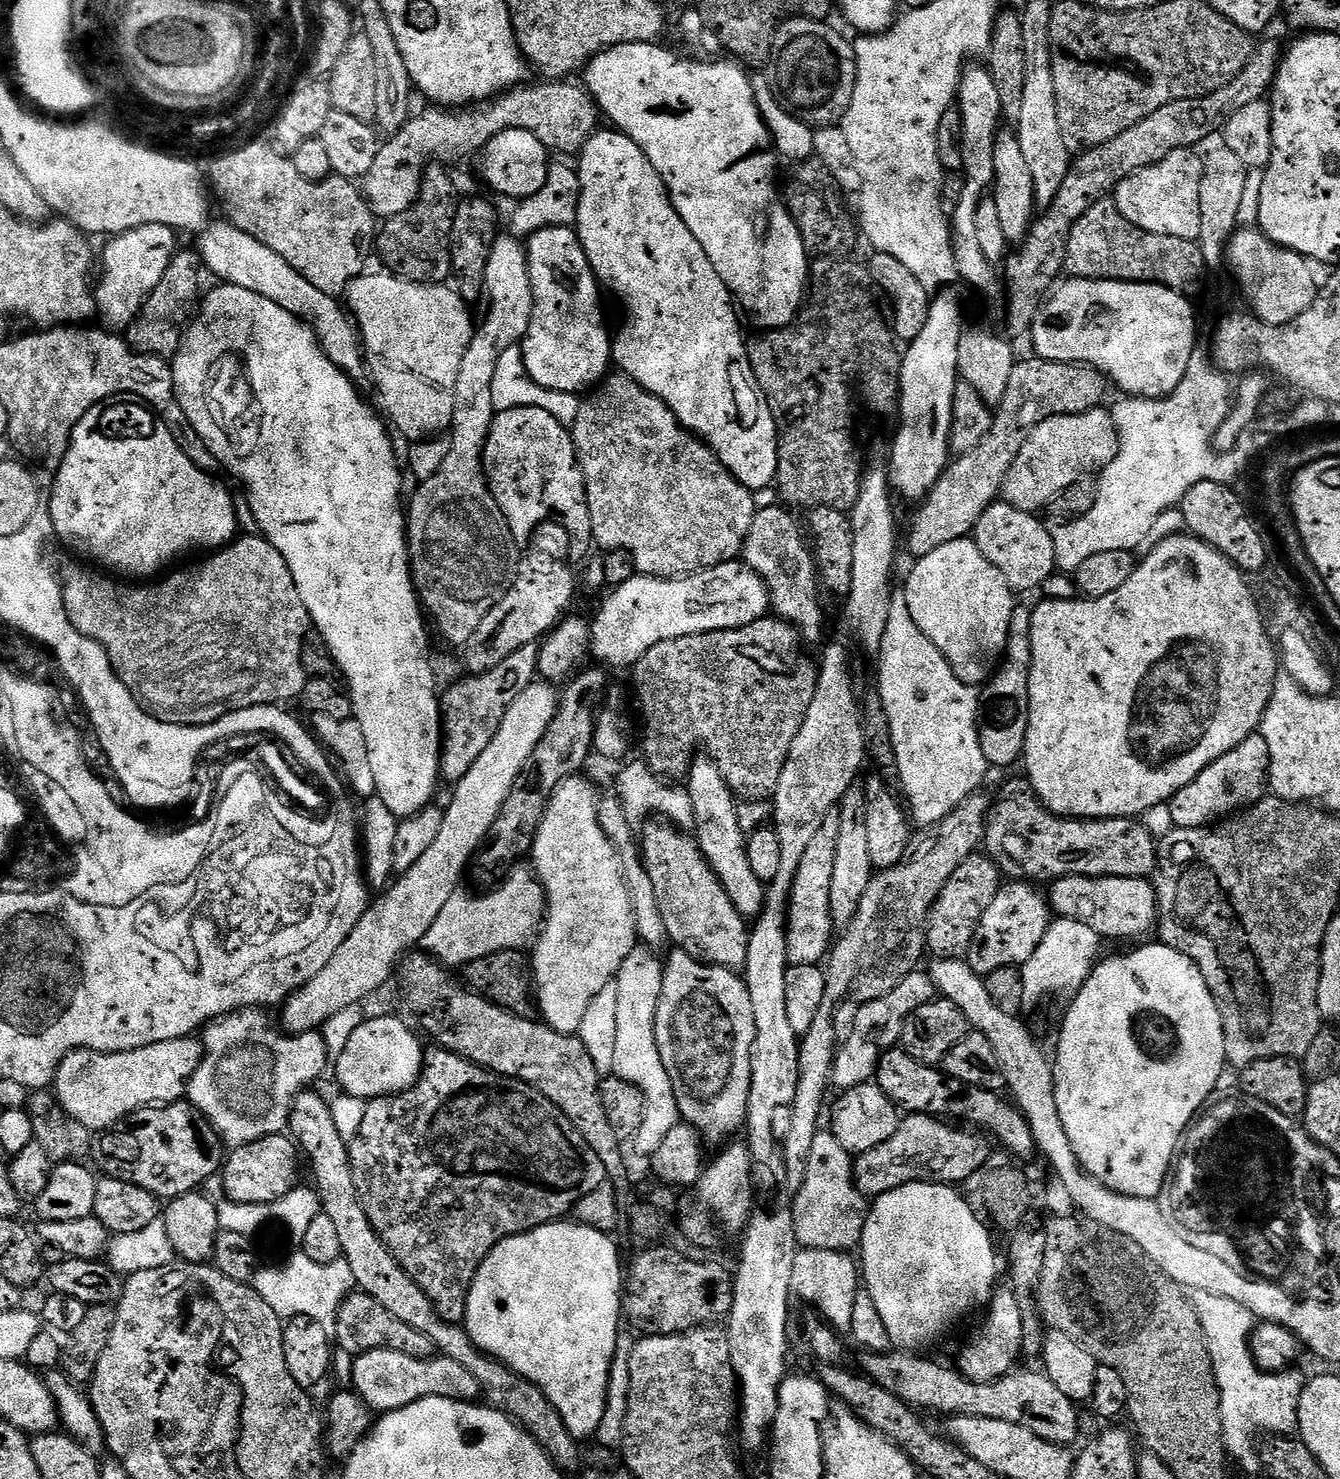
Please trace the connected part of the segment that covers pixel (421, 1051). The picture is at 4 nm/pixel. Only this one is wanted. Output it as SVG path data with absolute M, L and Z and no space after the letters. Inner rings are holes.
M376 1016L365 1019L350 1037L345 1050L334 1060L336 1080L343 1091L364 1101L377 1096L394 1096L416 1084L424 1070L426 1048L396 1016Z

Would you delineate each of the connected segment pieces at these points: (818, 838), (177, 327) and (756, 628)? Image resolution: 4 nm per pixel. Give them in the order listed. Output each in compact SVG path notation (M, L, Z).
M839 811L826 814L826 822L822 822L822 830L818 830L810 841L806 858L802 858L802 866L798 866L798 874L792 883L792 898L788 901L789 965L820 964L833 947L830 882L834 879L834 850L838 850L839 821Z
M177 251L176 257L166 266L166 274L162 274L162 282L154 286L154 290L146 298L138 318L131 328L127 329L126 339L138 352L146 356L175 357L180 351L184 333L197 311L202 300L200 292L200 272L202 261L199 251Z
M765 618L741 628L727 628L721 632L694 634L686 638L670 638L670 642L658 642L653 648L646 650L646 654L642 654L642 658L634 665L634 671L631 673L632 680L636 683L636 700L640 703L640 720L644 723L643 763L661 778L676 778L672 776L684 778L687 777L698 750L703 749L712 757L718 770L722 770L726 782L741 801L764 802L775 796L778 778L782 778L782 766L786 766L790 746L794 746L794 738L798 738L798 730L802 730L802 722L806 722L806 710L810 710L810 702L814 702L814 690L820 677L817 661L815 659L812 661L804 653L803 647L805 648L805 645L802 643L800 633L791 624L779 618Z

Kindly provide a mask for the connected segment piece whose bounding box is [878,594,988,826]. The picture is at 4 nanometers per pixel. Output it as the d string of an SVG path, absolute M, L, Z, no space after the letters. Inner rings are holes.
M902 594L893 595L890 602L890 618L886 622L886 634L878 652L884 655L880 660L878 691L893 734L898 780L908 787L912 795L906 800L911 819L920 826L937 824L981 789L979 787L988 771L978 732L979 691L957 678L942 650L938 650L938 646L934 646L922 630L918 630L914 618L910 618L910 606L906 606L906 598Z

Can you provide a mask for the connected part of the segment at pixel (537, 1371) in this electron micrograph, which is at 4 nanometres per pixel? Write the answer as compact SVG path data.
M575 1222L543 1224L541 1228L524 1232L521 1236L506 1238L501 1244L496 1245L493 1252L482 1262L468 1291L468 1305L462 1321L468 1336L480 1347L481 1352L493 1356L495 1360L501 1360L507 1368L514 1370L522 1378L534 1382L534 1386L538 1386L538 1390L542 1390L542 1394L550 1398L554 1410L562 1414L562 1422L566 1422L566 1430L570 1430L572 1437L581 1442L587 1442L604 1424L604 1415L608 1412L608 1383L612 1380L612 1359L616 1356L616 1343L620 1340L622 1293L626 1287L626 1276L622 1268L620 1272L620 1252L612 1239L609 1233L599 1232L590 1226Z

